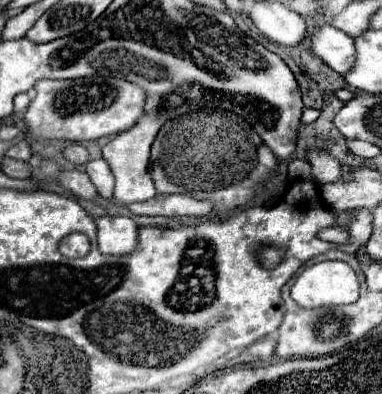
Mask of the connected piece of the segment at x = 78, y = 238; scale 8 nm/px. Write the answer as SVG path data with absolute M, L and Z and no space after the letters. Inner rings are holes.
M69 234L61 240L59 250L67 258L79 258L89 254L89 238L85 234Z

